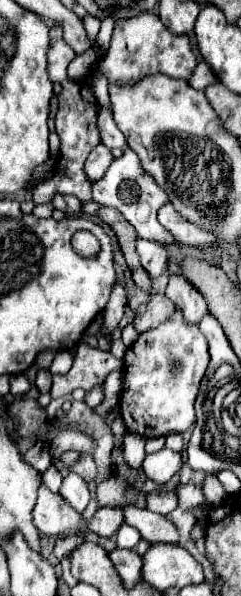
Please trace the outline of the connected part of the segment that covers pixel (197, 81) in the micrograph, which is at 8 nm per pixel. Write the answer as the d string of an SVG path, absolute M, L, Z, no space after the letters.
M200 62L200 64L196 66L192 78L190 78L190 84L192 84L196 90L204 90L206 86L216 84L216 82L218 82L218 78L214 78L214 72L206 66L206 62Z

